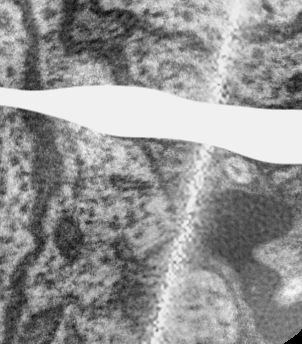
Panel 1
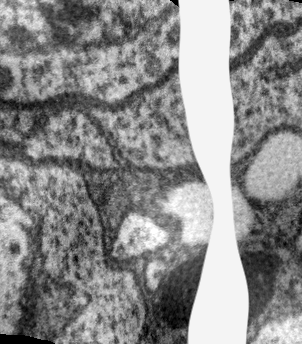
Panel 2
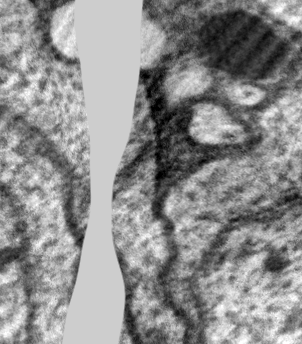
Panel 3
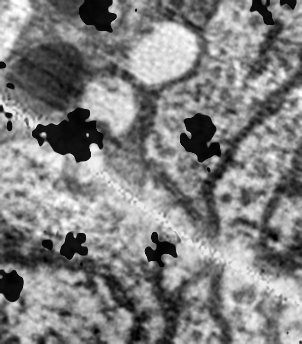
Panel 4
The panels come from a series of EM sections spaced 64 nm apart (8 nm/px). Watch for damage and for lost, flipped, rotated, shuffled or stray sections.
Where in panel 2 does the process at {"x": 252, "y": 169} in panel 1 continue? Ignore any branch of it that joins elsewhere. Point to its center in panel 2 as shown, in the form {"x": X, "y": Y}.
{"x": 154, "y": 272}

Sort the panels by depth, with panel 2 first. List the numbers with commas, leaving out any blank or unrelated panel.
2, 4, 3, 1

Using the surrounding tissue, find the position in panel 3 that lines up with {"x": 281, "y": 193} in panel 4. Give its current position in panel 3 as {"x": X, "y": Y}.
{"x": 5, "y": 191}

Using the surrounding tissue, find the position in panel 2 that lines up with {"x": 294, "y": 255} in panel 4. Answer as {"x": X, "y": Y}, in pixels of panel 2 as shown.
{"x": 60, "y": 12}

